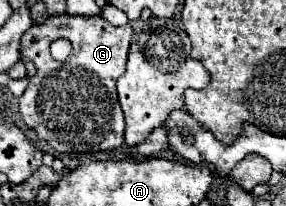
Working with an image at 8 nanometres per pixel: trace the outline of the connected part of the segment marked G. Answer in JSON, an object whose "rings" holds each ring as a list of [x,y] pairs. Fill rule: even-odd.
{"rings":[[[51,16],[45,24],[35,24],[27,34],[21,38],[21,54],[27,56],[35,68],[37,74],[29,80],[27,90],[19,98],[19,112],[29,128],[37,132],[39,138],[43,138],[53,150],[67,152],[67,154],[83,154],[83,152],[99,152],[99,150],[115,150],[123,146],[123,112],[117,100],[115,82],[119,76],[125,74],[125,62],[127,62],[131,44],[133,28],[127,26],[113,26],[103,16]],[[65,38],[71,42],[73,50],[71,56],[65,62],[57,62],[49,54],[49,46],[53,40]]]}

